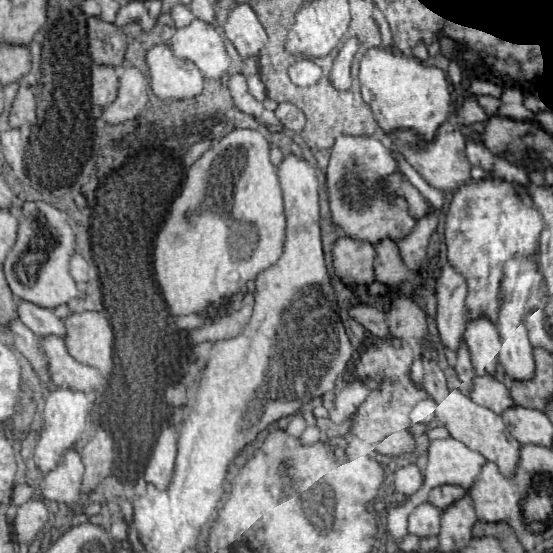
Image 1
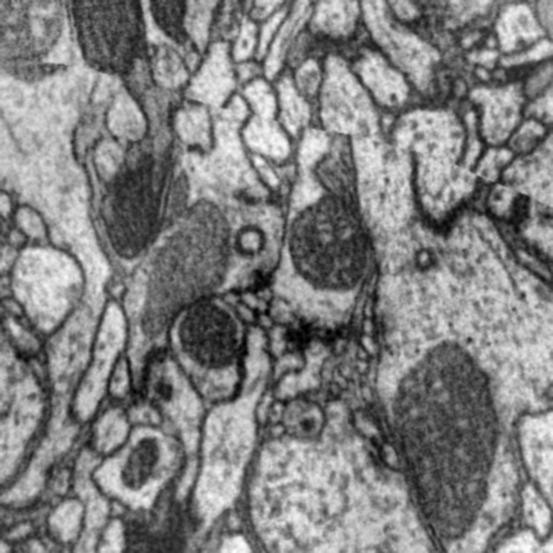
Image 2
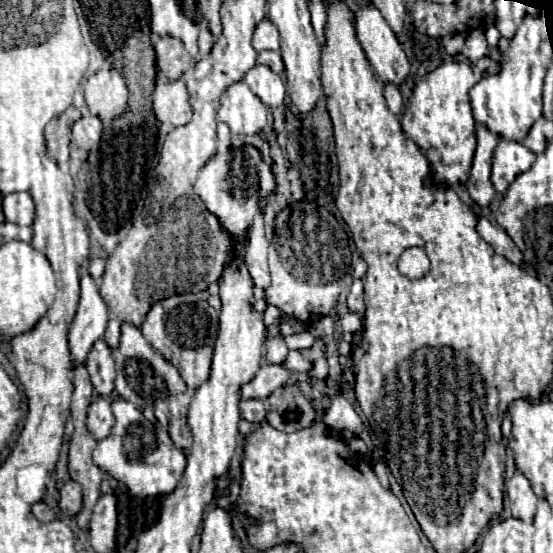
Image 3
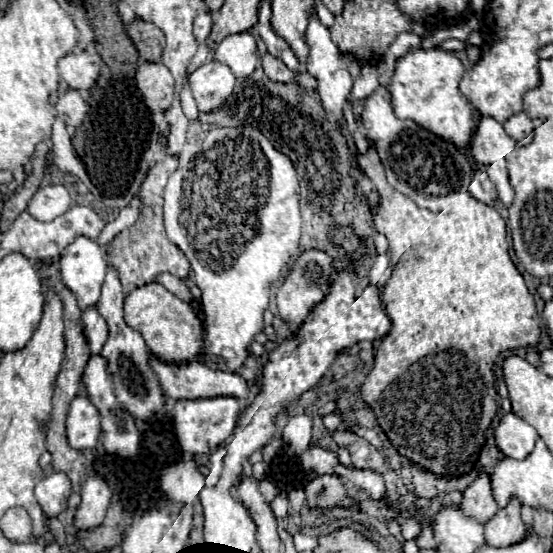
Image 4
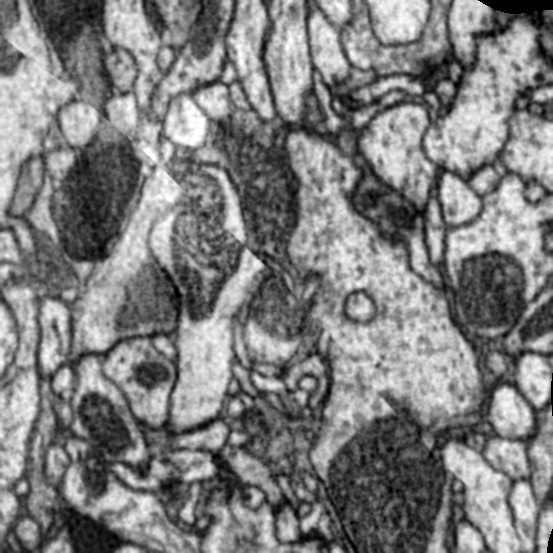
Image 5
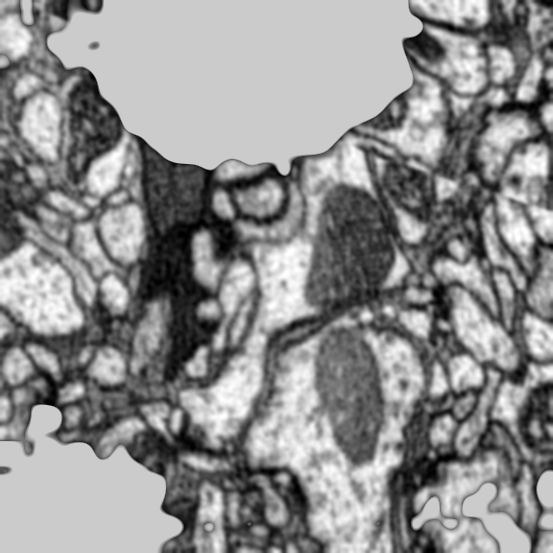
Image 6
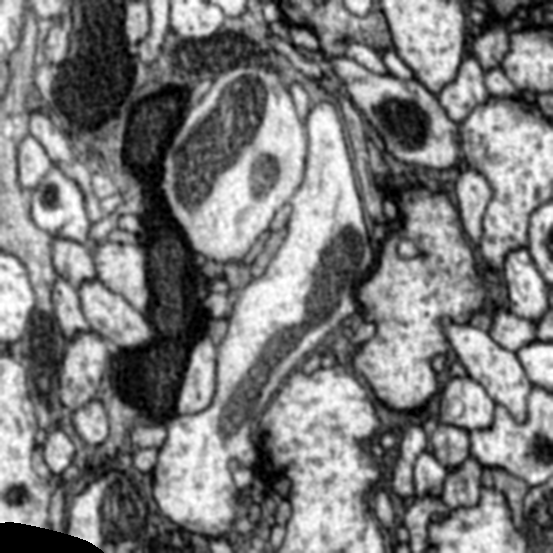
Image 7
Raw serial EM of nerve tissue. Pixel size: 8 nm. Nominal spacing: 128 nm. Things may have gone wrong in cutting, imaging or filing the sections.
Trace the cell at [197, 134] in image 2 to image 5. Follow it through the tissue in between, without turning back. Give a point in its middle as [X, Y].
[122, 112]

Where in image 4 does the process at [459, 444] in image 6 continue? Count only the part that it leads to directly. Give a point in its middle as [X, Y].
[506, 529]

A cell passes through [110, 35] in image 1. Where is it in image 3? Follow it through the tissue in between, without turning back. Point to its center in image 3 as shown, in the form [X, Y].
[173, 60]

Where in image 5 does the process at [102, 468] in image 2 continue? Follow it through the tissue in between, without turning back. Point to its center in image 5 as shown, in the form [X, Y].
[90, 489]

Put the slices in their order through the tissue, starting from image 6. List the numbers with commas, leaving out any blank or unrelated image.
6, 1, 7, 4, 5, 3, 2

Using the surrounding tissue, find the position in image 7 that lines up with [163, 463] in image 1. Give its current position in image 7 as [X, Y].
[191, 380]

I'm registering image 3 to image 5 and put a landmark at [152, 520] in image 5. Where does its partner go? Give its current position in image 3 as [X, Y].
[198, 468]

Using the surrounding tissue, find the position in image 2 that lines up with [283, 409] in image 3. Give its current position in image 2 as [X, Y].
[298, 411]

